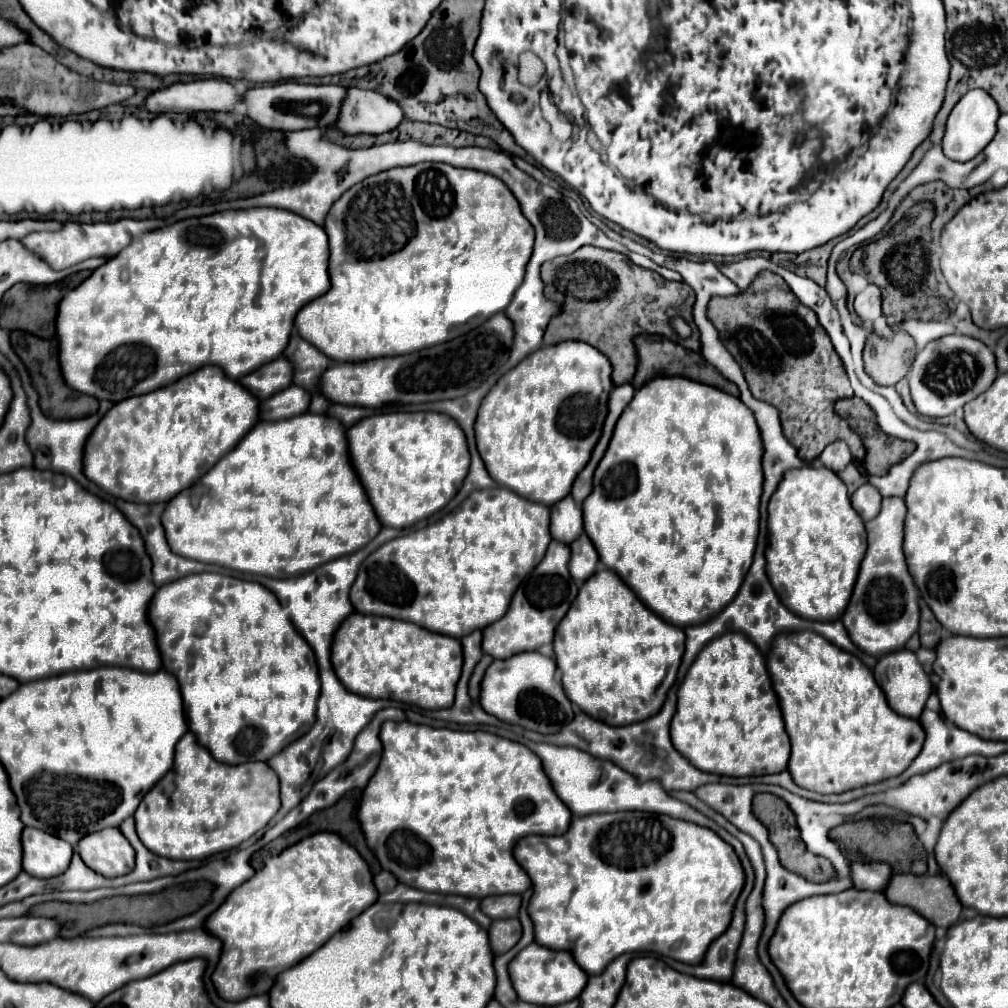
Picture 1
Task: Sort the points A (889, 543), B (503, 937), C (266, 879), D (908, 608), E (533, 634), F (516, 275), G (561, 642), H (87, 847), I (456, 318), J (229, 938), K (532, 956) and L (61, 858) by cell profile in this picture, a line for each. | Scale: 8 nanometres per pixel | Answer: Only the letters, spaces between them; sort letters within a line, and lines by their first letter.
A D
B
C J
E
F I
G
H
K
L

